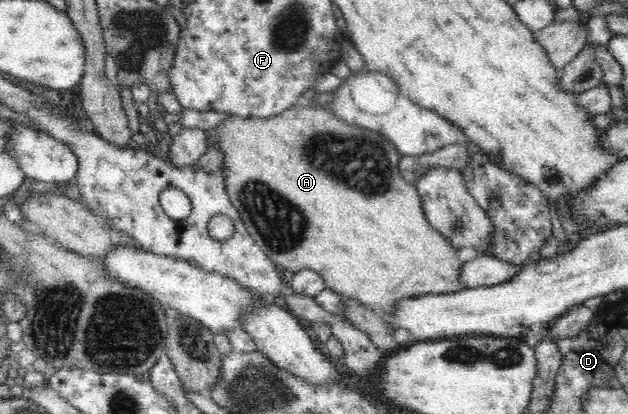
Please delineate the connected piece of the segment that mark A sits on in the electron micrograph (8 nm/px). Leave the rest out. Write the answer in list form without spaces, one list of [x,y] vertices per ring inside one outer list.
[[[301,101],[291,106],[282,114],[270,118],[242,118],[238,115],[228,115],[225,121],[217,127],[205,131],[207,148],[210,142],[215,142],[223,152],[223,168],[225,189],[231,203],[240,213],[242,223],[248,234],[256,241],[256,245],[266,253],[281,270],[288,269],[298,272],[302,269],[315,270],[325,281],[326,289],[338,293],[342,297],[354,298],[368,308],[379,308],[380,312],[389,314],[395,309],[395,302],[402,298],[416,298],[424,294],[456,294],[466,287],[460,283],[460,270],[464,263],[460,261],[458,251],[428,223],[424,208],[421,205],[419,192],[413,184],[407,183],[400,173],[400,153],[384,135],[372,130],[352,125],[332,113],[330,107],[310,106]]]

